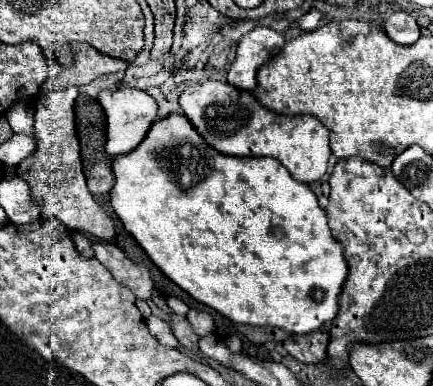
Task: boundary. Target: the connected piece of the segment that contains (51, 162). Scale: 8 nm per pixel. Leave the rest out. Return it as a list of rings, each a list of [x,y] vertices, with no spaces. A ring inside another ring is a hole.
[[[66,87],[50,93],[38,103],[34,113],[34,133],[38,137],[38,149],[32,157],[18,165],[18,175],[28,183],[30,197],[42,203],[42,217],[58,219],[70,231],[82,231],[100,241],[110,241],[114,237],[114,223],[106,211],[94,201],[86,187],[86,177],[80,161],[80,145],[76,137],[74,123],[74,101],[78,97],[78,87]]]

